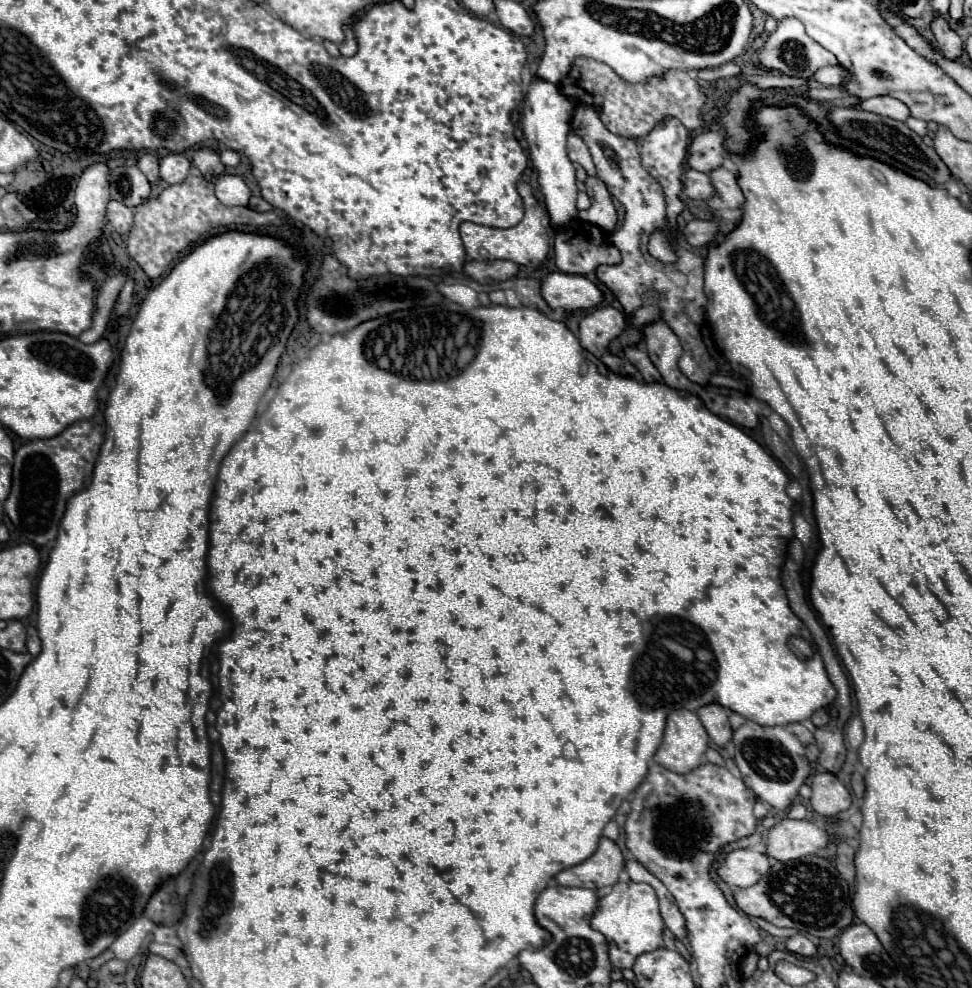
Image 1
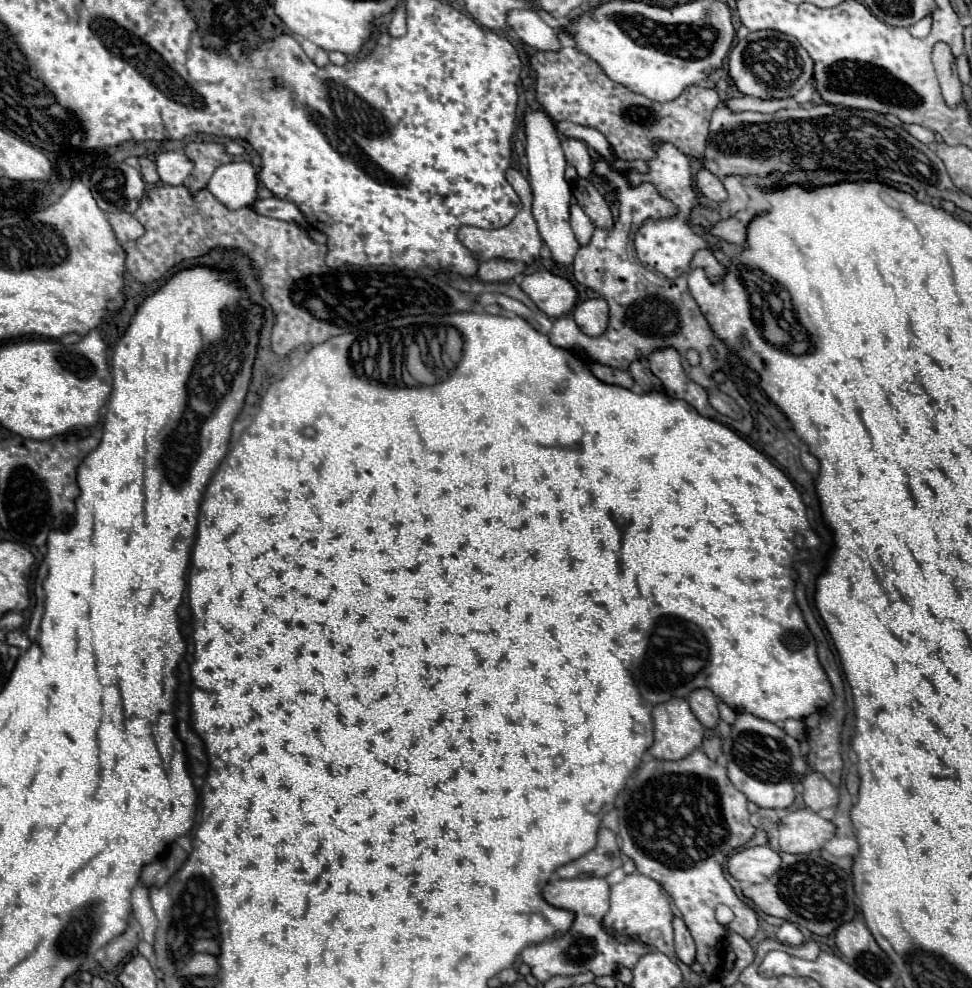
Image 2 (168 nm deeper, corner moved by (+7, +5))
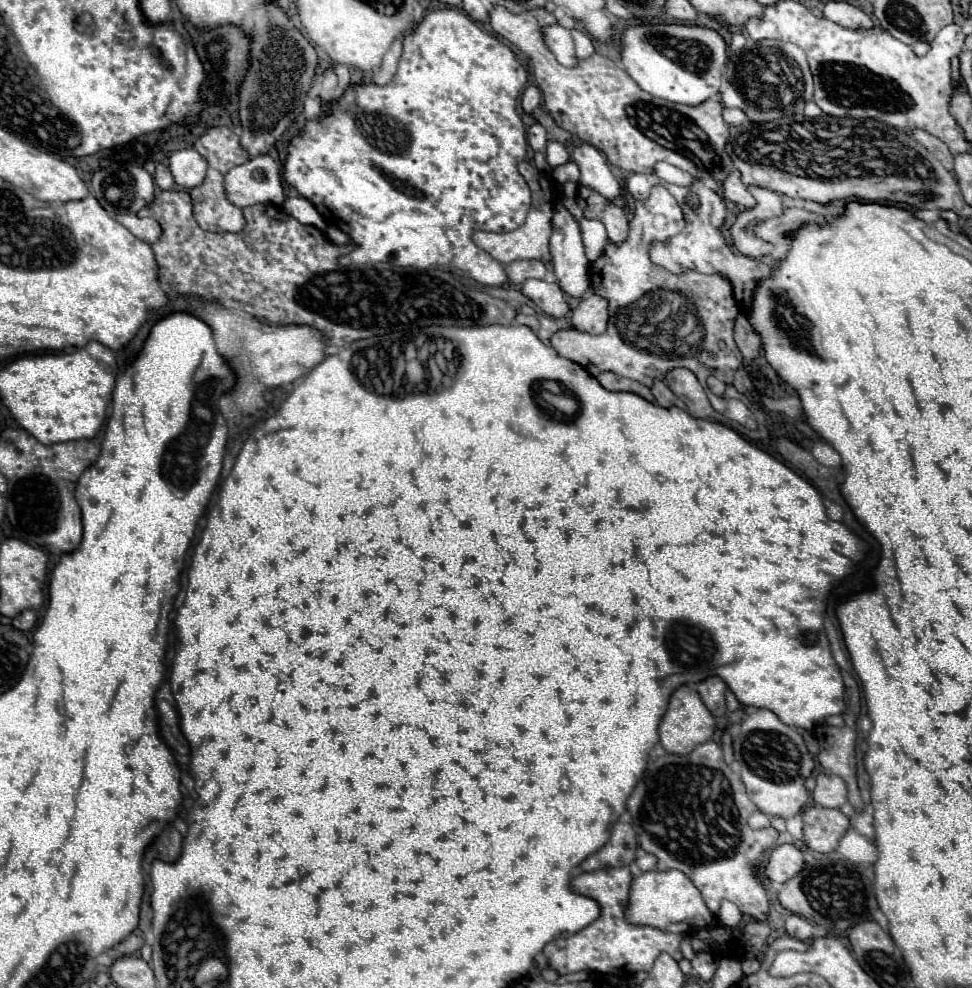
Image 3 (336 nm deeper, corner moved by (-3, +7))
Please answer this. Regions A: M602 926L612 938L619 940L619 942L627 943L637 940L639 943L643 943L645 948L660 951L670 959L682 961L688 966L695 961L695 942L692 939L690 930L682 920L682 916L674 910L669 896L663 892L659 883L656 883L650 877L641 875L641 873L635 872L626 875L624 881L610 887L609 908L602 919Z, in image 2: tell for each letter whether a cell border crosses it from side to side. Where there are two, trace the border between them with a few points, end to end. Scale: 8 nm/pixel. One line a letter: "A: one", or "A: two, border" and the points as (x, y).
A: two, border (675, 911), (671, 924), (672, 943), (676, 959)

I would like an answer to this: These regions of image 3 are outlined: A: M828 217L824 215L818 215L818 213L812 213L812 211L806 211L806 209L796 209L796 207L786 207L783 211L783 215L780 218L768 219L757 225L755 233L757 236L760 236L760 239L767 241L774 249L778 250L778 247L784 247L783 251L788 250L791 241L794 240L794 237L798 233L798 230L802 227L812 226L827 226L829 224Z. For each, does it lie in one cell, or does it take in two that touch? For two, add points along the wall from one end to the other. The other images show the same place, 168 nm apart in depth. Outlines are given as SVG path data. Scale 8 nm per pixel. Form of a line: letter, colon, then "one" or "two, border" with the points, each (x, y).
A: one

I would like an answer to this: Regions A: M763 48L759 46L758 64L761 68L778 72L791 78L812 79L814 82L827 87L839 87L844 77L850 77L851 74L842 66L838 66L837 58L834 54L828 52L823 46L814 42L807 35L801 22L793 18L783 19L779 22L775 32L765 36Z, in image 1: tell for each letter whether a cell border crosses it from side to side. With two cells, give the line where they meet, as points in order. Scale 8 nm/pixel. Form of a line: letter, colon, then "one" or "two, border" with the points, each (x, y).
A: two, border (837, 65), (824, 65), (812, 78)

